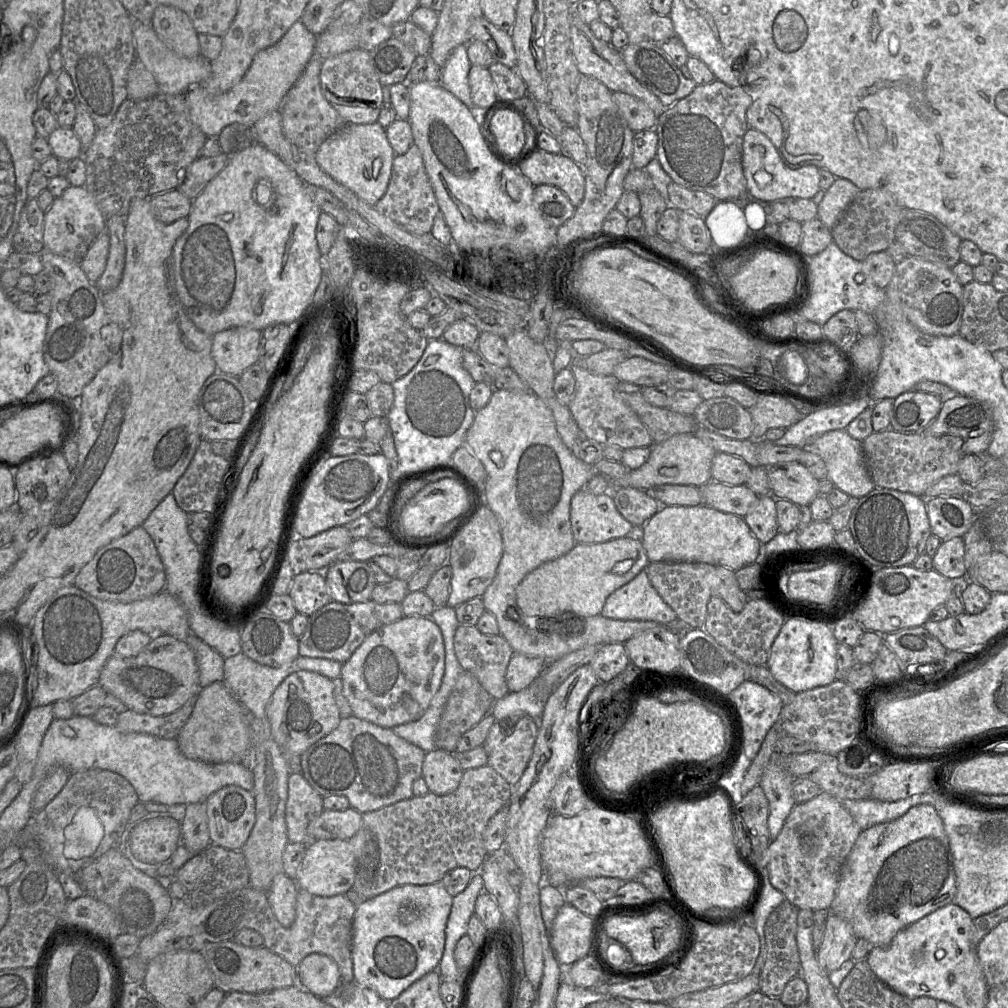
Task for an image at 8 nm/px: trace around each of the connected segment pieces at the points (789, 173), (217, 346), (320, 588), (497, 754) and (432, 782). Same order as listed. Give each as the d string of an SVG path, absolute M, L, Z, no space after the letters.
M749 128L743 138L742 167L748 195L761 203L785 198L812 199L820 190L819 168L814 165L805 165L797 169L786 167L772 142L754 128Z
M232 327L212 336L212 356L218 371L240 376L259 361L262 331Z
M302 572L293 576L289 596L297 613L312 615L331 600L323 572Z
M514 714L503 720L496 720L482 745L488 756L488 765L512 786L518 783L528 766L538 729L539 721L527 714Z
M440 749L426 753L422 764L422 778L429 791L441 796L458 788L463 772L455 755Z

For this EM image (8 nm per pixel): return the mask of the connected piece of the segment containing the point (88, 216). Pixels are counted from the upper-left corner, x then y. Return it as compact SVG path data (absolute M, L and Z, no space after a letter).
M70 185L44 213L44 250L80 264L95 239L106 230L106 220L84 186Z

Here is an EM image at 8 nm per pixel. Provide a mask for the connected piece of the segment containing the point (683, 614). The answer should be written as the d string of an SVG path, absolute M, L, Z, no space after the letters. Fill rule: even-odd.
M650 562L646 573L651 585L673 609L678 619L689 628L703 628L707 604L711 597L720 597L734 612L741 612L748 601L735 577L735 571L719 565L692 562Z

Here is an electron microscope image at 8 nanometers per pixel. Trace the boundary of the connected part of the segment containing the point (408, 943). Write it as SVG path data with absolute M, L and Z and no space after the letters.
M442 882L426 885L406 884L364 900L357 906L353 920L352 959L355 983L375 990L387 1001L427 973L437 970L445 946L445 929L453 897Z

